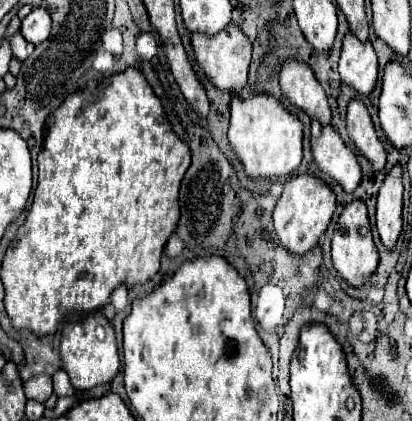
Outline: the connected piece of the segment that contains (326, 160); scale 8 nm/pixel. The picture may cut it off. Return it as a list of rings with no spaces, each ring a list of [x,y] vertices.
[[[311,125],[311,151],[319,169],[333,177],[345,193],[353,193],[361,181],[361,165],[353,149],[345,145],[333,125]]]

